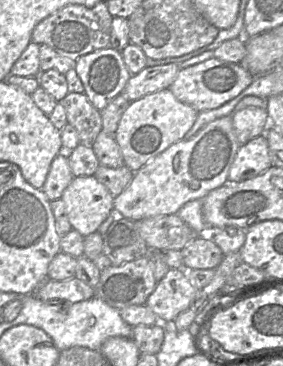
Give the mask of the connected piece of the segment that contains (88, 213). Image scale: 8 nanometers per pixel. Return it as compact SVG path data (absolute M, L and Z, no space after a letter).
M94 175L73 177L61 199L72 229L83 237L96 232L114 207L114 196Z

